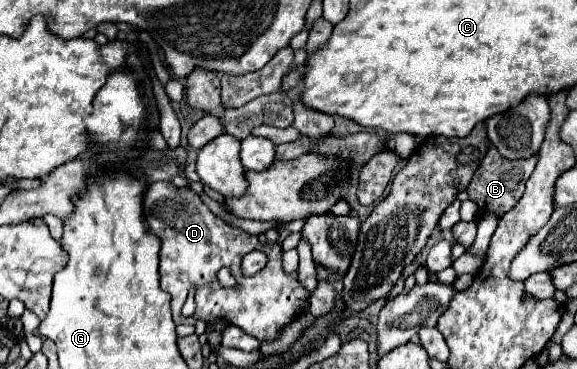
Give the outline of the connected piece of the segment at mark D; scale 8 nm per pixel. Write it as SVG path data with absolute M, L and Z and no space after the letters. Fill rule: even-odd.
M153 182L153 186L147 188L143 208L145 208L145 220L151 228L151 232L163 240L161 254L159 254L159 258L161 258L161 266L159 266L161 288L171 294L171 310L173 310L173 322L175 324L185 324L187 322L187 324L195 326L197 320L203 320L203 322L209 324L209 322L215 322L215 320L221 318L227 324L237 326L243 332L247 332L249 336L257 338L259 342L265 342L265 340L271 342L279 336L279 332L289 322L299 318L301 308L309 302L309 290L305 290L305 286L299 282L297 272L287 274L283 270L283 266L281 266L281 256L283 256L281 244L261 244L257 240L257 236L251 236L251 234L247 234L247 232L243 232L235 226L229 226L225 220L217 218L191 188L175 188L171 182ZM251 250L263 250L269 256L269 262L261 272L257 272L251 278L245 278L241 274L241 260ZM221 268L231 270L231 274L237 280L239 288L225 288L225 286L219 284L217 272ZM185 292L193 292L193 298L195 298L195 304L197 304L195 316L191 316L191 318L181 316L181 306L185 304Z

